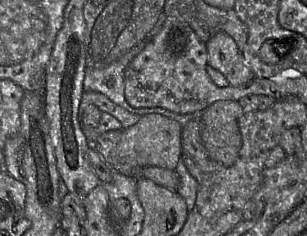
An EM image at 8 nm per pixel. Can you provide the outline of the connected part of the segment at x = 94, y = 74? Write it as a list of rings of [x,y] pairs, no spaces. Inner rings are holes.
[[[144,40],[132,49],[130,49],[120,60],[111,64],[104,69],[86,69],[84,79],[84,91],[94,91],[107,96],[112,102],[126,109],[127,111],[141,116],[148,114],[160,114],[162,116],[173,119],[182,127],[188,121],[194,118],[199,118],[201,113],[192,114],[176,114],[169,110],[155,108],[134,108],[125,98],[124,88],[124,73],[130,61],[143,50],[145,45],[150,40]]]

